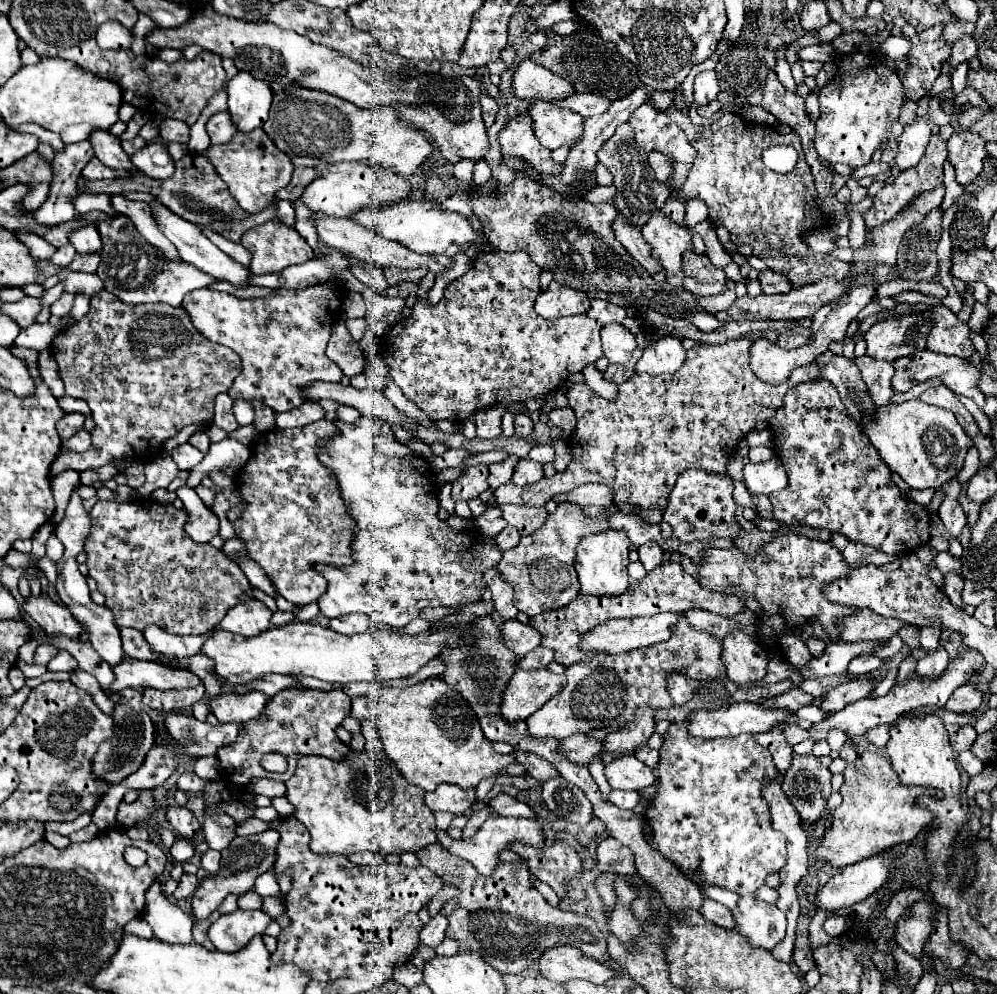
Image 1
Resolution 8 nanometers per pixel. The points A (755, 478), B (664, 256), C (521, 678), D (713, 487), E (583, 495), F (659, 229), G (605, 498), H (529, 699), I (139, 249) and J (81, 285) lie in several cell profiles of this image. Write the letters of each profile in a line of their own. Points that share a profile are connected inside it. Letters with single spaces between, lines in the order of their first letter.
A
B F
C H
D
E G
I
J

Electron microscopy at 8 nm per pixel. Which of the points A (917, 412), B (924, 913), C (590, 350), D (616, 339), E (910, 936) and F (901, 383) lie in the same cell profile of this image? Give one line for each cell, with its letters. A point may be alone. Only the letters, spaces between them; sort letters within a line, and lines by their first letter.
A
B E
C
D
F

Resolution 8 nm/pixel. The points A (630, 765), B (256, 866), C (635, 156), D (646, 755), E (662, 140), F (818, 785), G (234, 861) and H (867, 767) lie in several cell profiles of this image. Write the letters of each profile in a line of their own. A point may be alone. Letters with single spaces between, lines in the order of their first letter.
A
B G
C
D
E
F
H

